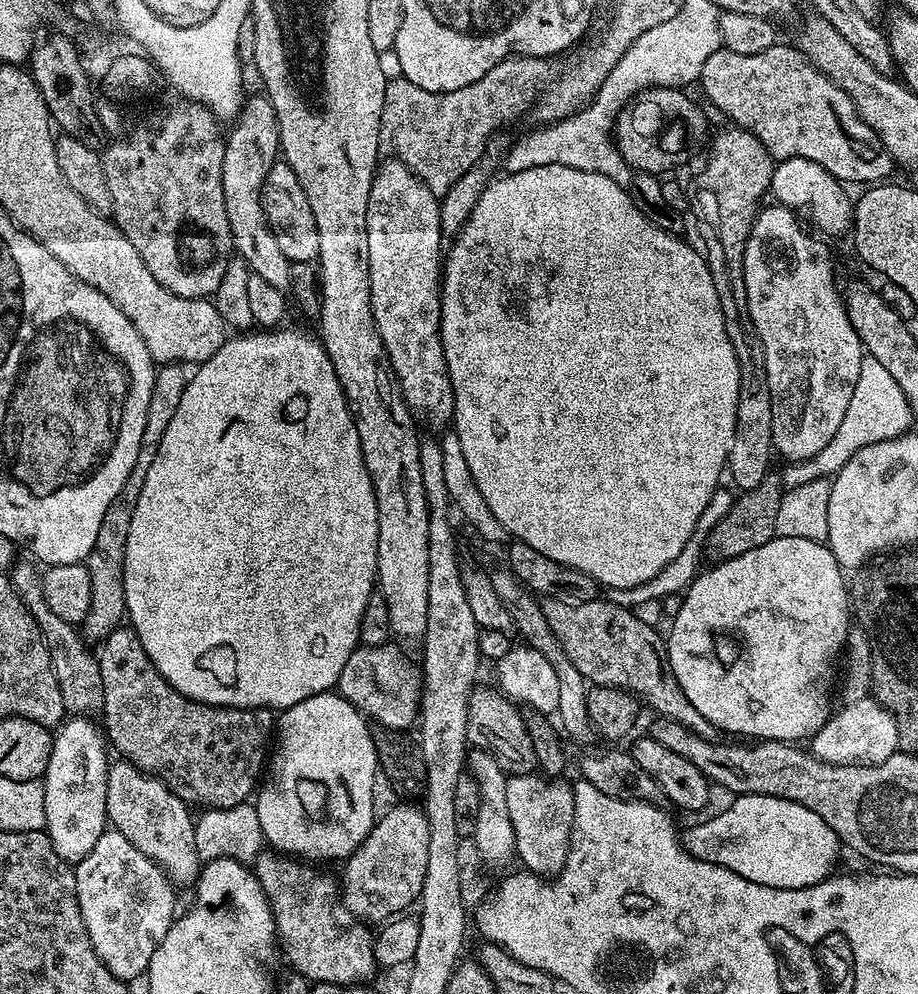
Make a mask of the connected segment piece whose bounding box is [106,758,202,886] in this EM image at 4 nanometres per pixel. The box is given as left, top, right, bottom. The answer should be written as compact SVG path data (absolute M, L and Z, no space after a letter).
M120 758L109 767L106 782L106 810L113 829L142 850L168 873L173 885L195 885L200 879L202 861L194 842L194 816L189 805L174 795L156 776L135 768L129 760Z

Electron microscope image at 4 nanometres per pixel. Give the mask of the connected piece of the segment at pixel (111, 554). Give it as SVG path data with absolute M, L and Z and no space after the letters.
M141 447L132 471L132 479L124 488L122 498L112 504L106 518L102 518L102 530L98 530L98 542L86 561L90 582L92 583L92 601L90 602L88 616L84 619L82 625L82 632L85 637L93 636L97 642L107 640L114 629L121 627L126 616L124 607L124 551L128 541L132 510L136 506L136 499L144 485L144 475L150 470L152 460L156 456L156 448L148 447Z

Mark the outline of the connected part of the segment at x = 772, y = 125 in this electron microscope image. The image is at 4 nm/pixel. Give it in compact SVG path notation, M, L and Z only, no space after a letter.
M777 42L757 52L738 52L722 46L710 58L702 77L702 84L708 87L707 95L721 109L729 108L734 115L741 116L753 128L749 129L771 145L783 159L798 158L796 152L804 152L804 148L824 152L824 136L840 136L840 112L836 112L836 100L828 100L828 96L832 96L841 85L832 88L836 81L819 68L813 68L791 43L788 44Z

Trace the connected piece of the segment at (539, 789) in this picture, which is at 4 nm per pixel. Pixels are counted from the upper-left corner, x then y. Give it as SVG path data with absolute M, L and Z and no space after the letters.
M540 774L508 776L506 806L510 806L510 822L514 826L516 856L527 871L541 878L559 876L572 849L575 791L571 783L563 784L562 780Z

